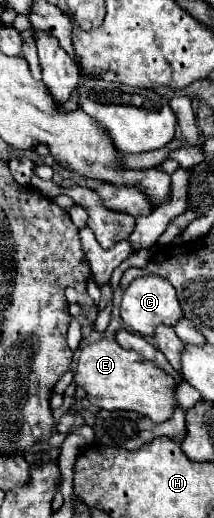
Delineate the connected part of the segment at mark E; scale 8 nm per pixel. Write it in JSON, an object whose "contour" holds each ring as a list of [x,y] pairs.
{"contour":[[[99,340],[81,348],[75,382],[85,388],[89,402],[103,410],[113,410],[109,406],[125,406],[121,410],[133,410],[149,416],[153,422],[165,422],[173,416],[177,408],[177,384],[173,376],[167,374],[163,368],[157,368],[157,364],[145,360],[137,352],[121,348],[115,340]]]}

